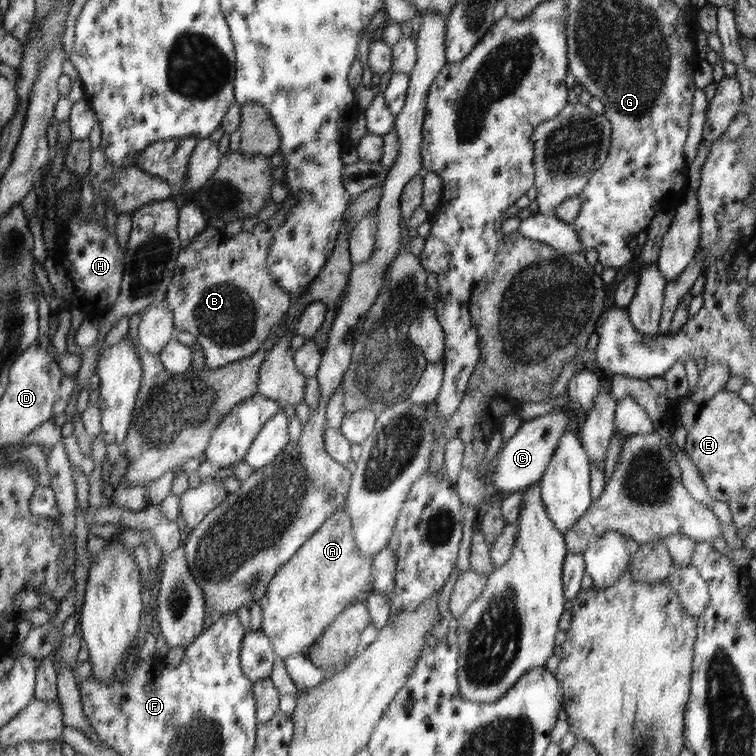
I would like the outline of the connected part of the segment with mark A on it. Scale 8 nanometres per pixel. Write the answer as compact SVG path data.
M336 509L321 528L297 550L295 556L286 565L280 567L270 582L267 593L261 598L259 605L263 617L260 629L273 640L274 653L282 658L282 661L310 650L316 644L318 637L337 620L339 614L356 603L355 596L363 590L369 592L373 590L372 560L374 556L361 555L353 530L349 512Z

